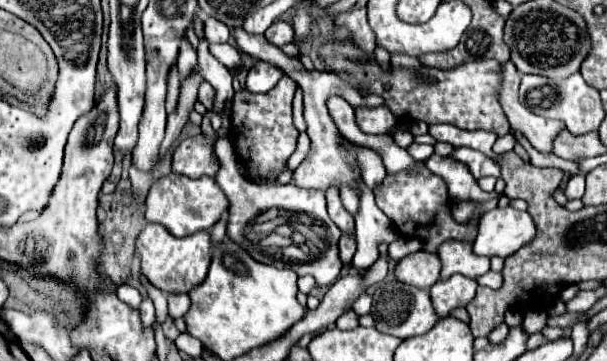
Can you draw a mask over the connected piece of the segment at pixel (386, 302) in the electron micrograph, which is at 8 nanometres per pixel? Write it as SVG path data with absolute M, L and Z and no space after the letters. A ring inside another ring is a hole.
M396 280L376 284L376 290L372 294L372 312L370 314L376 322L378 332L392 334L392 336L398 336L402 340L418 336L418 334L426 334L438 322L438 316L432 308L428 292L418 290L414 286L408 286L408 284L400 284Z

